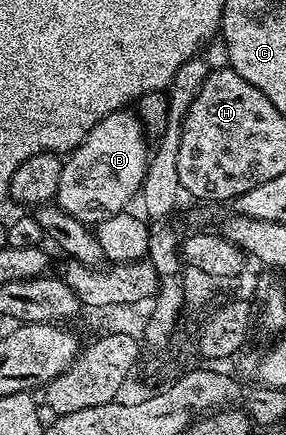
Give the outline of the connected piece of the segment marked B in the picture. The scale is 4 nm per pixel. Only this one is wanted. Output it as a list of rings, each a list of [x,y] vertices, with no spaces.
[[[121,110],[99,120],[94,130],[90,130],[90,134],[86,134],[84,141],[67,153],[64,160],[55,203],[66,214],[80,219],[86,225],[97,226],[102,221],[118,215],[129,207],[127,204],[132,199],[135,201],[139,197],[150,161],[150,144],[148,148],[150,140],[145,133],[144,125],[133,113],[132,116],[130,113],[131,111]]]

